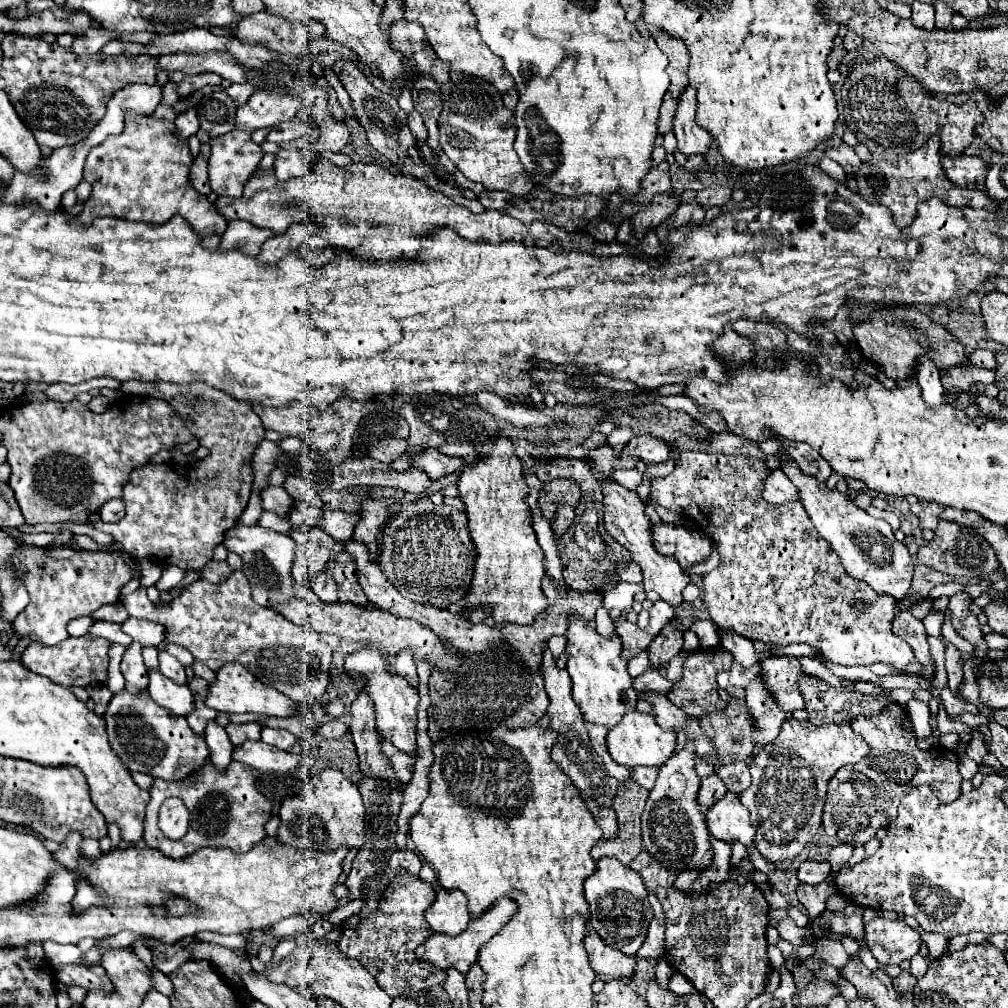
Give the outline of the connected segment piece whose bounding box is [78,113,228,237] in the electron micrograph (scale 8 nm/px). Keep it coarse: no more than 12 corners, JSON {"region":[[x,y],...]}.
{"region":[[128,113],[86,159],[78,215],[166,223],[200,235],[228,221],[192,189],[170,121]]}

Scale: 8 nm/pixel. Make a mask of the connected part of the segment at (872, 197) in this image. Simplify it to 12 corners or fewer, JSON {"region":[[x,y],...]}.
{"region":[[940,139],[894,163],[874,157],[856,175],[860,195],[886,205],[898,227],[916,205],[1000,209],[944,177]]}

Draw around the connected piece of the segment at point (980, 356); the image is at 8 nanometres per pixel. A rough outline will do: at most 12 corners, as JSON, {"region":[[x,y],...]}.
{"region":[[986,349],[968,353],[968,361],[976,367],[994,369],[994,353]]}

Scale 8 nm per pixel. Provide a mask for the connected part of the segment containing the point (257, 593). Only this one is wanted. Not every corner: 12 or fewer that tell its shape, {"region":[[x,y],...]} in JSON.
{"region":[[238,525],[224,545],[246,565],[252,601],[296,597],[290,535]]}

